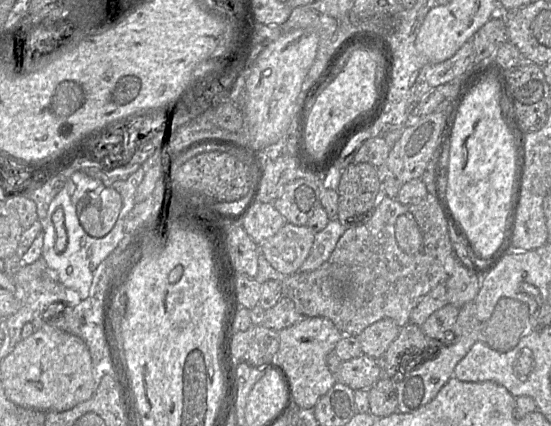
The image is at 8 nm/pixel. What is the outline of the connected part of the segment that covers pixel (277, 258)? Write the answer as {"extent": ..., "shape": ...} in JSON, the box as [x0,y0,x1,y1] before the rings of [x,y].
{"extent":[258,223,314,276],"shape":[[[285,223],[276,234],[258,244],[259,251],[276,271],[289,276],[299,271],[307,258],[314,235],[306,225]]]}

